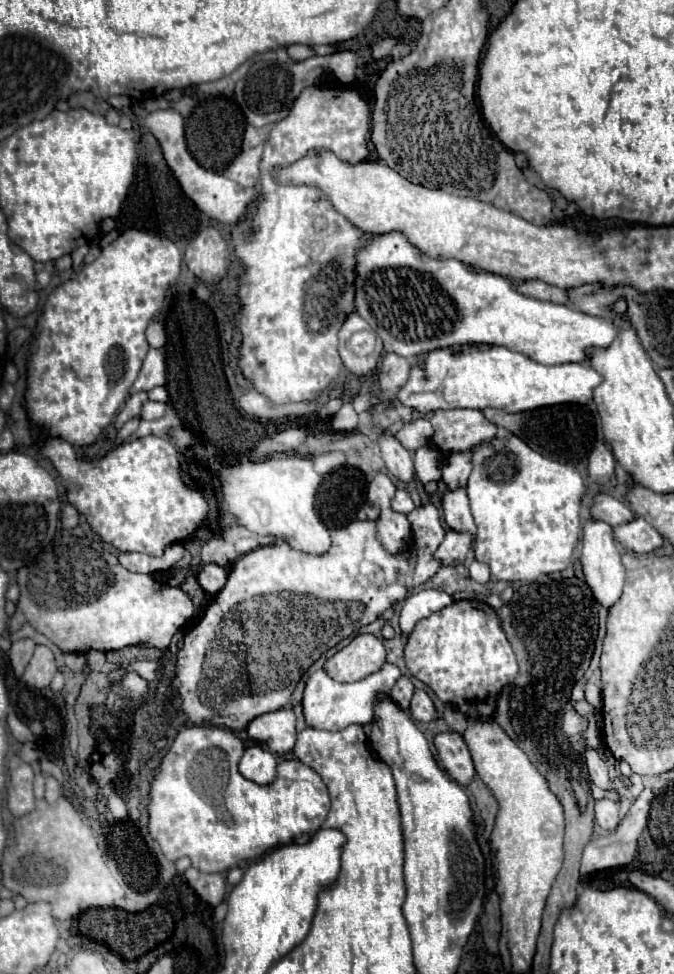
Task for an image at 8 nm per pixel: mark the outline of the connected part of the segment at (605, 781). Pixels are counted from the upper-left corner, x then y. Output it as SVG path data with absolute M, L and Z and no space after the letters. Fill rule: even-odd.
M585 748L585 760L587 760L587 770L589 770L589 776L591 776L591 782L599 788L603 788L605 792L613 792L615 794L615 800L621 800L619 792L613 788L611 780L609 780L609 774L607 774L607 766L605 762L601 760L601 754L591 750L591 748Z

